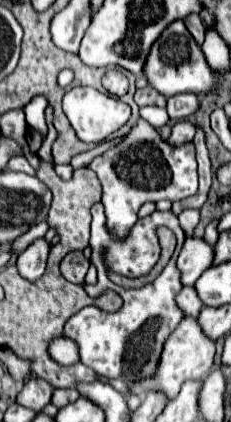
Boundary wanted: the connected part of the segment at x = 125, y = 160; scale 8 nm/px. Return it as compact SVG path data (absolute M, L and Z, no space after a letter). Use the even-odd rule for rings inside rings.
M139 120L119 146L97 156L89 168L97 174L103 186L101 202L105 206L107 230L119 240L129 236L137 222L137 212L145 202L183 200L197 192L197 160L193 144L183 144L179 148L169 146L145 120Z

